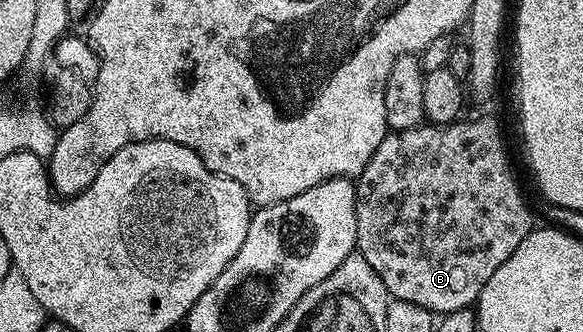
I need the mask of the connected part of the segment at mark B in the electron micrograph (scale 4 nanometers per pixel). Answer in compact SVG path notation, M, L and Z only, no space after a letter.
M478 118L475 122L459 120L448 126L423 124L413 126L410 130L395 130L387 133L384 140L380 140L380 148L372 152L372 160L358 175L354 188L354 203L356 204L356 250L372 264L372 272L384 280L384 288L389 292L391 299L408 304L416 304L420 308L430 311L435 316L445 316L473 307L478 300L478 293L482 285L492 277L492 272L520 248L520 240L528 236L535 229L536 222L530 215L530 206L522 195L522 186L510 167L510 158L506 155L506 142L502 139L502 130L494 118Z

